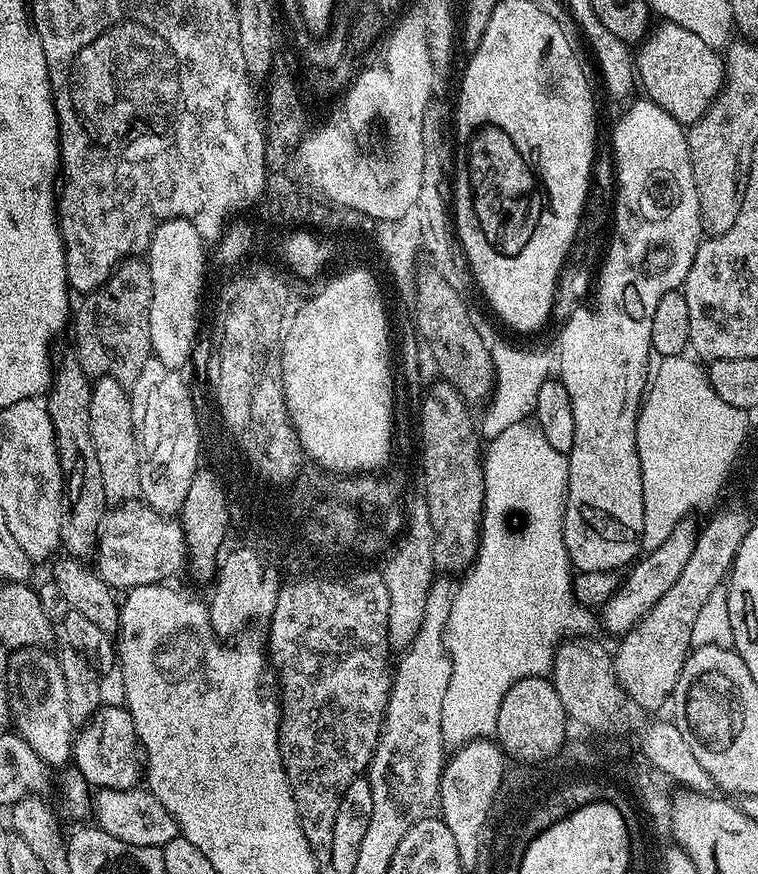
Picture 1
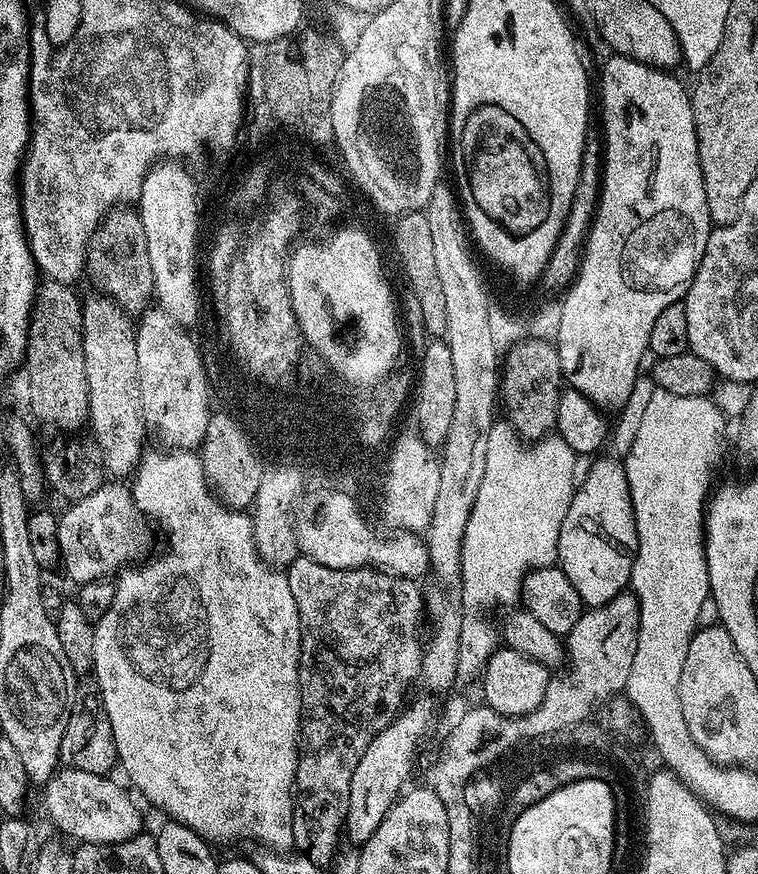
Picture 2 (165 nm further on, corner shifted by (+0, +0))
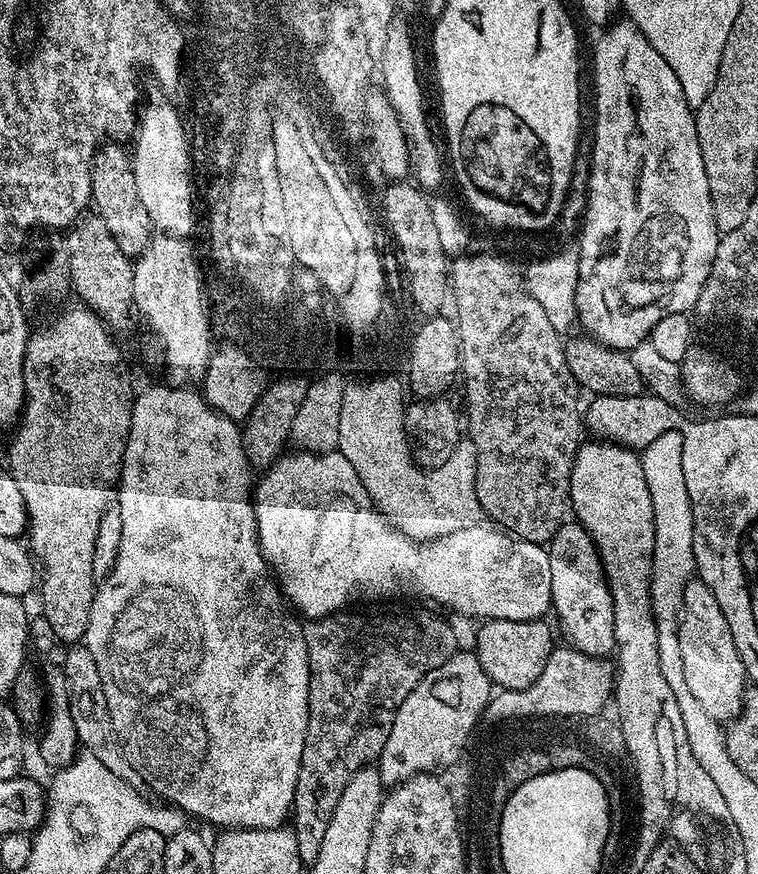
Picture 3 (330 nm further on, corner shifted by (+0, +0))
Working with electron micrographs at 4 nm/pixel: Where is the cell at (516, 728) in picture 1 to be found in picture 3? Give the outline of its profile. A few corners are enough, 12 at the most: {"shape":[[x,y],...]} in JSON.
{"shape":[[547,619],[486,620],[474,653],[500,690],[529,688],[554,647]]}

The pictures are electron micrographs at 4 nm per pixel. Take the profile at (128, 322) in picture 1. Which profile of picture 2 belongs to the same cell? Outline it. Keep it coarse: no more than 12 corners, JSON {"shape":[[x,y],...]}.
{"shape":[[128,206],[104,216],[86,276],[129,314],[156,287],[145,227]]}

